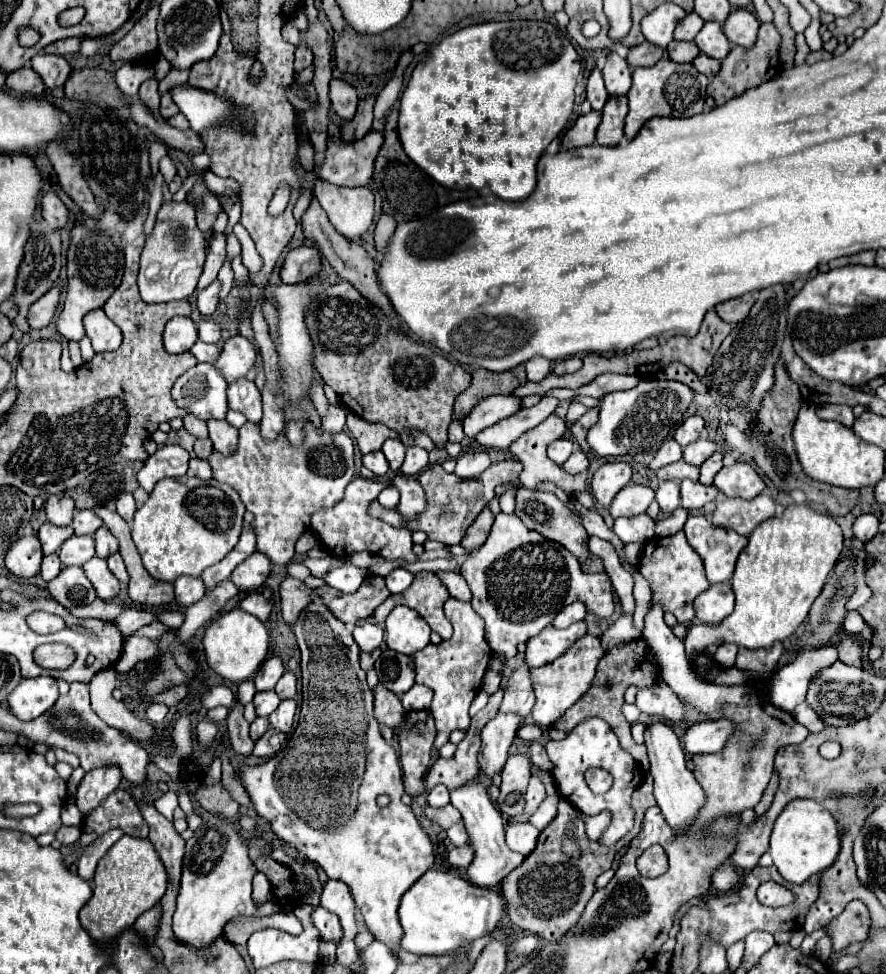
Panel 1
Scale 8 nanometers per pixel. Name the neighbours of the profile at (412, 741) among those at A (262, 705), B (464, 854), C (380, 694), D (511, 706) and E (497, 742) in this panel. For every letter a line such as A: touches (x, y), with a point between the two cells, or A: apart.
A: apart
B: apart
C: touches (401, 721)
D: apart
E: apart

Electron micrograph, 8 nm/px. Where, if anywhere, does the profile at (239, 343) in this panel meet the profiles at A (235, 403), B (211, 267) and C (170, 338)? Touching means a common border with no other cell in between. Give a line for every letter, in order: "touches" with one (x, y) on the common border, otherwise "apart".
A: touches (237, 379)
B: apart
C: apart

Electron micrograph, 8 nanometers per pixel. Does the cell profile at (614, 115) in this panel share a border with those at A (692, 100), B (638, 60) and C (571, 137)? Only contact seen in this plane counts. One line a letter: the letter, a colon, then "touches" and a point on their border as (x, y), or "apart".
A: touches (625, 117)
B: apart
C: touches (598, 126)

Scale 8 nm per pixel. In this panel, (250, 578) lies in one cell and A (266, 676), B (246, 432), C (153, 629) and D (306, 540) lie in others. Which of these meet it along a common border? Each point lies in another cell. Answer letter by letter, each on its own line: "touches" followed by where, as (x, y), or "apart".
A: apart
B: touches (264, 555)
C: apart
D: apart

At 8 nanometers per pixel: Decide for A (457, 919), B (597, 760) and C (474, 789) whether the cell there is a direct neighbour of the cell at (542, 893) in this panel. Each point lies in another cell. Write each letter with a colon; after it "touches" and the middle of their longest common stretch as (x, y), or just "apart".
A: touches (503, 898)
B: touches (572, 805)
C: touches (512, 870)

